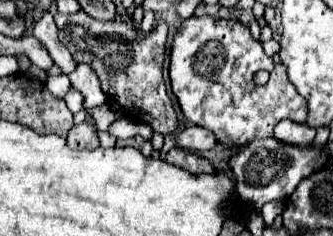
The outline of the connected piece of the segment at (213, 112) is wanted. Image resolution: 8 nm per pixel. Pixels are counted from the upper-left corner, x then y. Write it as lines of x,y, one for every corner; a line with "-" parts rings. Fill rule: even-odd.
205,17
205,21
183,21
171,45
169,77
171,89
179,99
185,119
213,131
217,143
221,143
225,149
243,149
255,139
273,137
273,127
283,119
291,119
295,123
305,123
307,119
307,101
287,79
287,67
283,67
283,63
275,63
269,55
265,55
261,43
249,33
249,27
241,25
235,19
-
259,69
267,69
271,73
269,83
263,87
253,85
253,75

